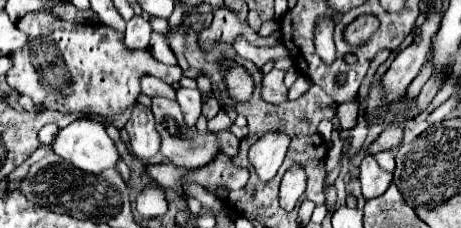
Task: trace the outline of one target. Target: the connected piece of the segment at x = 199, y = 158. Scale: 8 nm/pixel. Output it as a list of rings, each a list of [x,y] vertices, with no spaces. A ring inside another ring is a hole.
[[[153,98],[153,116],[157,122],[157,132],[161,134],[161,140],[163,140],[161,142],[161,154],[165,158],[169,158],[177,168],[185,168],[185,170],[203,168],[209,162],[213,162],[217,158],[217,154],[221,152],[221,146],[219,146],[217,136],[213,132],[199,134],[197,128],[185,128],[183,112],[175,100]]]

